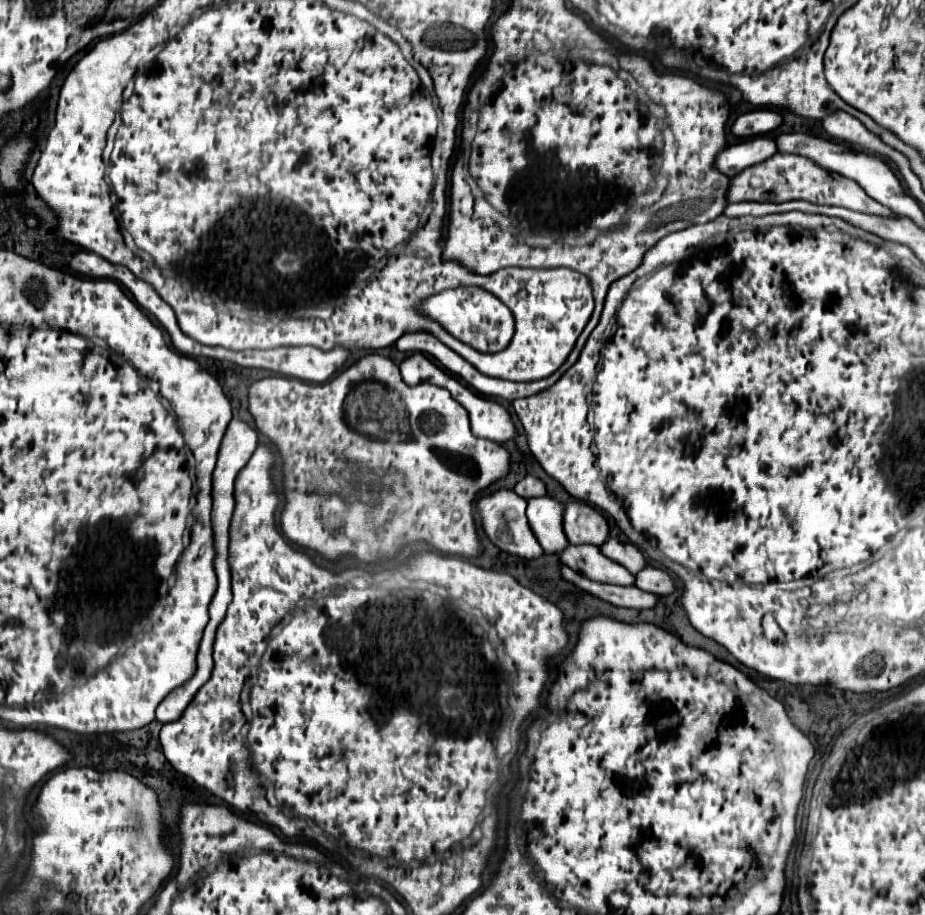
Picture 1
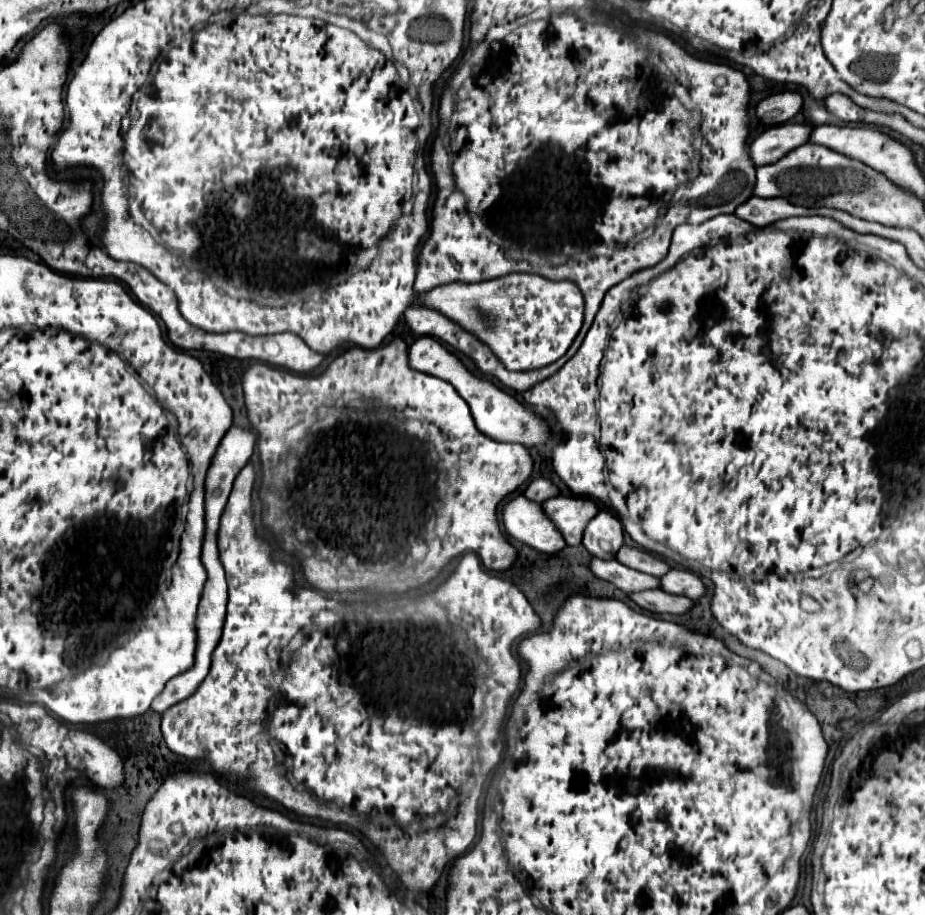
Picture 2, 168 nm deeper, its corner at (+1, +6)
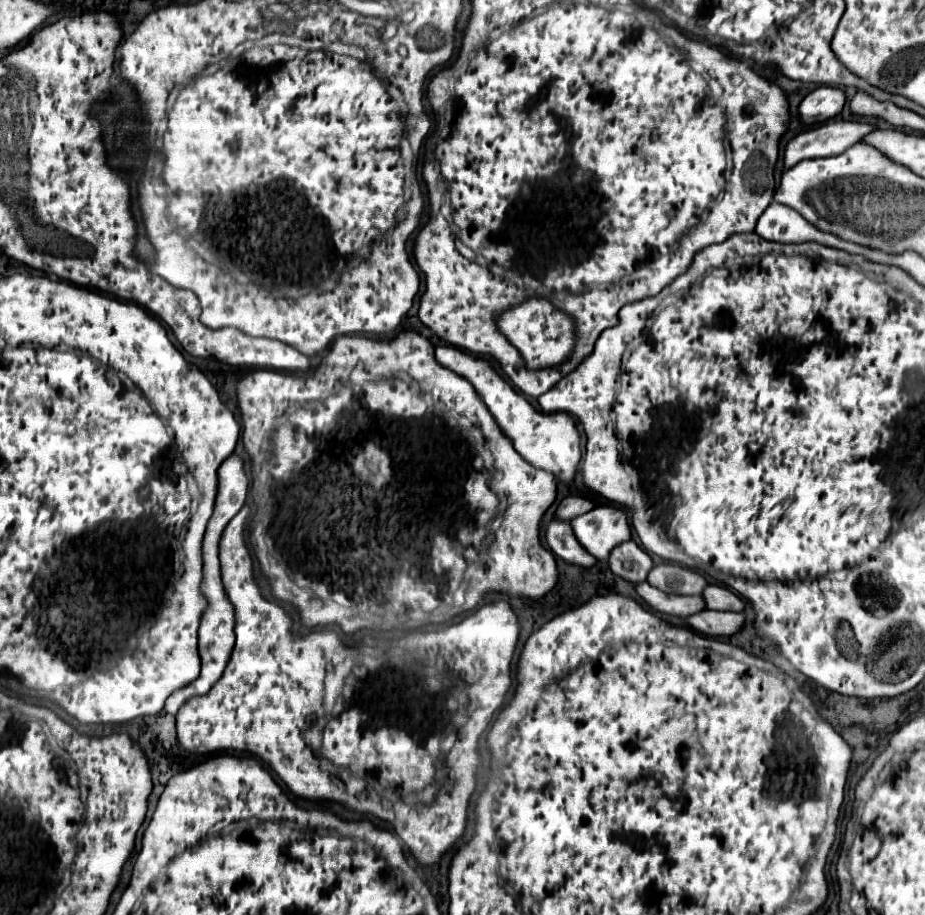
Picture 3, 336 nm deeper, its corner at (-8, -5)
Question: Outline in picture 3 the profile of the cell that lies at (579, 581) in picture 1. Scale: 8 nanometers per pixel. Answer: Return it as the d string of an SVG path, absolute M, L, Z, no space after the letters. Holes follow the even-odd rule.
M707 610L707 614L689 616L687 624L707 636L733 636L745 624L745 614L741 612L715 612Z

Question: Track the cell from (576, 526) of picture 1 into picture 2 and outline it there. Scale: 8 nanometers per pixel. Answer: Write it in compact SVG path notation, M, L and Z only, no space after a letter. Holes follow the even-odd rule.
M600 511L596 517L588 521L582 545L590 551L590 555L600 559L612 559L622 543L622 525L612 513Z

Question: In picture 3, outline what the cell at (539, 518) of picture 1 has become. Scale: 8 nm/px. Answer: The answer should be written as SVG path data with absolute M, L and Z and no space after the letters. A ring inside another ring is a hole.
M599 506L599 508L591 510L589 514L573 518L571 526L573 526L573 532L579 538L579 542L599 560L607 560L615 546L631 540L627 516L625 516L625 512L621 508L615 508L615 506Z

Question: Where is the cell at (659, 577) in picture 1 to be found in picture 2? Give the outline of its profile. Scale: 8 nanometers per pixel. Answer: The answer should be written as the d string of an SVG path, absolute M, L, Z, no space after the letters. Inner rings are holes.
M670 569L666 575L662 575L660 589L674 593L674 595L684 595L684 597L694 599L694 601L704 593L702 581L686 569Z

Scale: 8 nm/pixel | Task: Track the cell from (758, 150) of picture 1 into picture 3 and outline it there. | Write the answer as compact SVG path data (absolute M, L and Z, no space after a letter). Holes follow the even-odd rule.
M833 120L819 128L801 132L785 148L785 158L783 158L785 168L791 168L807 158L825 158L825 156L843 154L847 148L861 142L873 130L875 124Z

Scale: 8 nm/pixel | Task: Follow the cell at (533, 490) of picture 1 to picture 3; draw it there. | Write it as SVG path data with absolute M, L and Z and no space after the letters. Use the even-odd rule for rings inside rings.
M567 496L557 508L557 518L569 522L581 514L587 514L593 508L595 508L595 504L583 496Z

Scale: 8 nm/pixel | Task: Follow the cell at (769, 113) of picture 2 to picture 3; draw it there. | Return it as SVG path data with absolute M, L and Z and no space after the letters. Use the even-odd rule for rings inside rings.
M819 86L813 90L809 96L799 106L801 120L805 124L817 124L817 122L827 122L835 118L843 106L845 106L845 92L841 88L831 88L831 86Z

